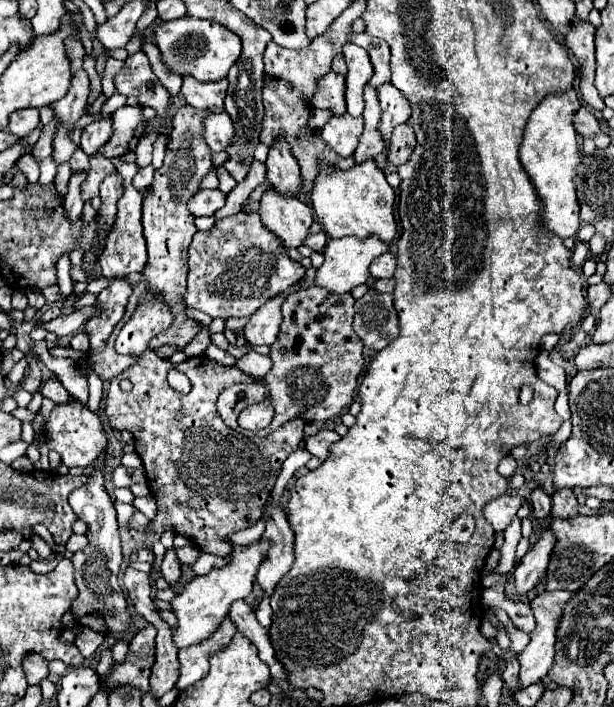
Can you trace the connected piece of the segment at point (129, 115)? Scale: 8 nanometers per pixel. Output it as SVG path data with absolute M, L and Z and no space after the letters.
M124 105L120 107L112 119L114 119L114 135L112 139L100 147L100 153L114 159L128 151L130 141L136 137L136 129L144 123L144 105Z

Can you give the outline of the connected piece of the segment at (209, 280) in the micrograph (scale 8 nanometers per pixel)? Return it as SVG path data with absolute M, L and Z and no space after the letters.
M246 211L216 221L210 231L196 231L188 249L188 269L184 303L210 317L250 317L268 297L286 291L306 273L260 223L260 215Z

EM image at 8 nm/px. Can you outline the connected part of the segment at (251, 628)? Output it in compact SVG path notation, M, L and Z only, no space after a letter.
M236 601L230 607L230 619L236 623L238 631L248 637L248 641L252 641L252 645L258 649L260 659L270 667L270 673L274 679L288 679L288 671L284 669L284 665L276 659L276 653L272 649L272 643L268 639L268 631L256 621L254 611L246 605L246 601Z

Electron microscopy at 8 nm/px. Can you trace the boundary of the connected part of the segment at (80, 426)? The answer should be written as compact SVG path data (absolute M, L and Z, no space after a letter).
M72 399L68 405L56 405L52 409L50 419L46 423L46 431L48 431L48 439L50 439L50 443L48 443L50 449L54 449L62 457L62 463L68 467L88 467L108 447L108 439L106 439L100 417L76 399Z

